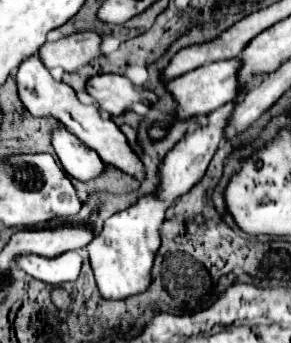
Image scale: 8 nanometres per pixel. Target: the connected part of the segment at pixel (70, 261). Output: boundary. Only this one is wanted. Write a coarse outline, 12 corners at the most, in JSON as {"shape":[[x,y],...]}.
{"shape":[[82,252],[22,254],[16,266],[50,286],[80,276]]}

